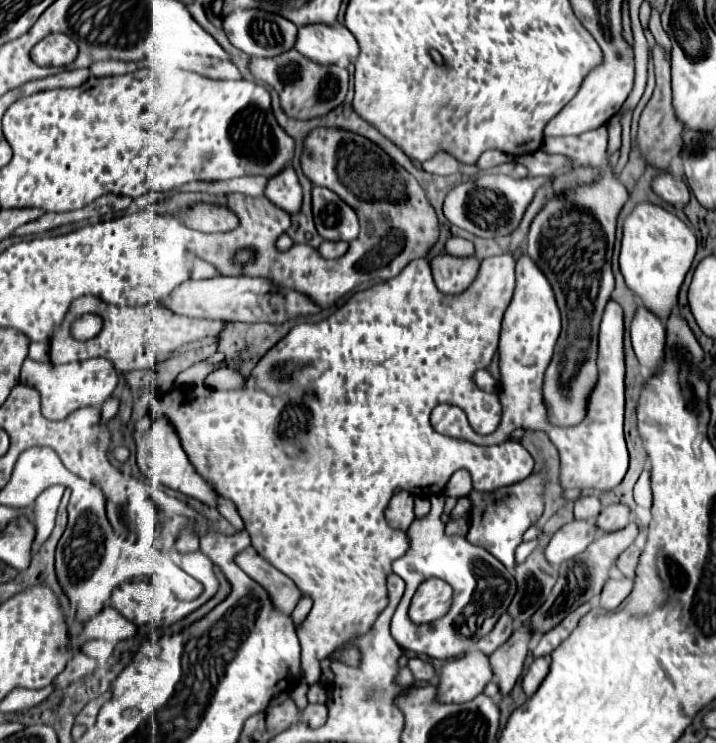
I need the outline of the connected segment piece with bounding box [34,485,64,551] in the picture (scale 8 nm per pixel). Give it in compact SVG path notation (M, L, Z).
M52 485L44 489L38 499L34 501L34 525L36 525L36 541L34 541L34 551L46 541L46 537L52 533L54 527L54 517L56 509L60 505L60 499L64 495L62 485Z

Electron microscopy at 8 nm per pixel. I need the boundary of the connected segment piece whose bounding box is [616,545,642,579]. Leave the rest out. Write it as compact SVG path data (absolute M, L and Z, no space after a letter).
M630 545L630 547L618 557L618 561L616 561L616 567L618 567L626 577L630 577L630 579L634 579L634 569L636 569L636 565L638 565L640 553L642 553L642 551L640 551L636 545Z

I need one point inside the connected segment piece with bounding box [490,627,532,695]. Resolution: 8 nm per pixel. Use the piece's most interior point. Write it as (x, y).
(507, 661)

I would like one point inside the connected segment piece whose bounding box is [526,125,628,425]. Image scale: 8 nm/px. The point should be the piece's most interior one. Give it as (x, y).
(571, 239)

